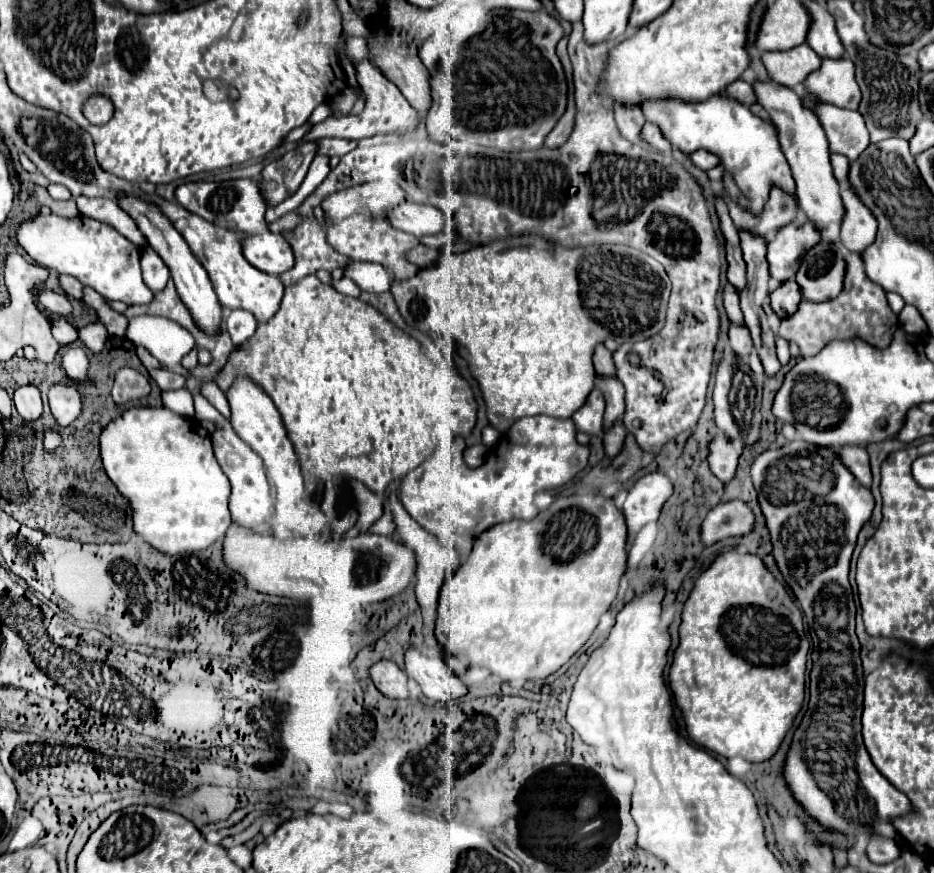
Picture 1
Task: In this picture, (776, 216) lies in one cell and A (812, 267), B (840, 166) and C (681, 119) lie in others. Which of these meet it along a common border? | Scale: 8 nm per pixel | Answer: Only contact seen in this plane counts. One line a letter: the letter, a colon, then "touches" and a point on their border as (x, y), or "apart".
A: apart
B: apart
C: touches (748, 208)

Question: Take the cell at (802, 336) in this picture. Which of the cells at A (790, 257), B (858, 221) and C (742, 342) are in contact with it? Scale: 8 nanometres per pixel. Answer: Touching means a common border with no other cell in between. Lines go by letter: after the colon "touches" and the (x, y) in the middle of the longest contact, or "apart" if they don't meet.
A: apart
B: touches (852, 250)
C: apart

